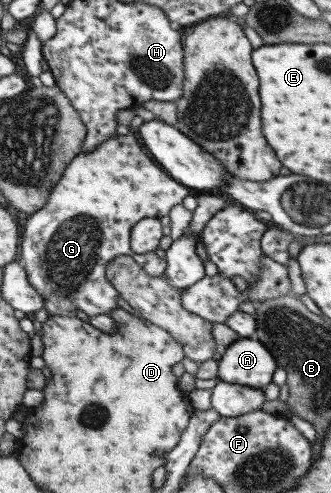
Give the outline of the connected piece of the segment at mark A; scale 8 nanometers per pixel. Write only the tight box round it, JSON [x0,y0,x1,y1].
[218,338,277,390]

